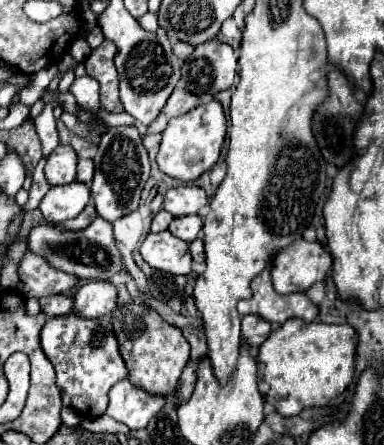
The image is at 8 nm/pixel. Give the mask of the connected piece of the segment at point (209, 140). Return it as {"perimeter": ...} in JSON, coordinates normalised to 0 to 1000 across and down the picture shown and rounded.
{"perimeter":[[[547,225],[542,234],[521,234],[500,252],[448,265],[422,297],[422,319],[417,319],[417,342],[406,351],[411,378],[438,391],[443,400],[500,409],[521,400],[536,382],[547,382],[578,337],[583,306],[589,306],[589,261],[578,247],[578,234],[568,225]]]}

